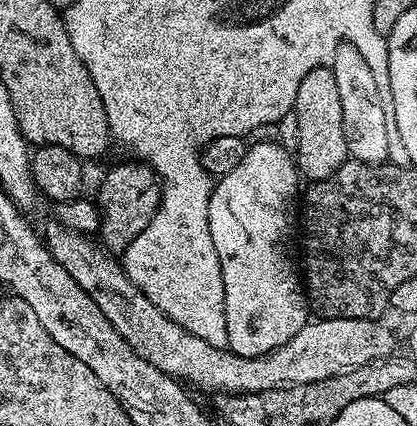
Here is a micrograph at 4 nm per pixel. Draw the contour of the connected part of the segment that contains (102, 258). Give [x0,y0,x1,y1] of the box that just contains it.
[44,222,396,394]

